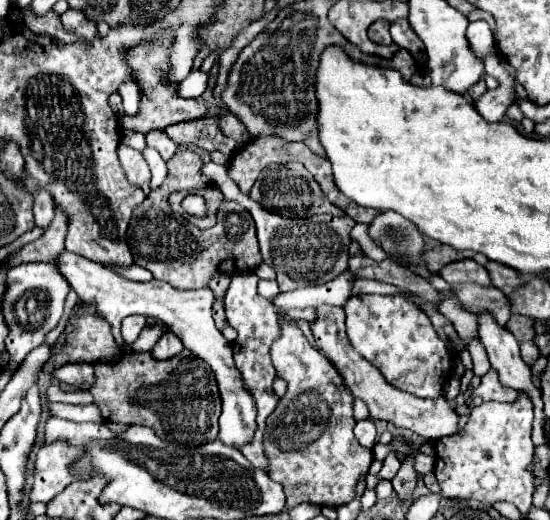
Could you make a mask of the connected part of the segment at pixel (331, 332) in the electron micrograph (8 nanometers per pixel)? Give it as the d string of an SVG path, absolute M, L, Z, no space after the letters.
M320 306L316 310L318 310L318 320L310 326L312 326L314 338L316 338L318 350L324 352L330 358L330 362L336 366L336 370L344 376L344 382L348 384L348 390L356 398L360 398L368 404L372 418L380 418L380 420L392 422L398 428L412 430L418 436L422 436L424 440L440 440L440 438L446 438L446 436L460 434L458 414L454 412L454 408L442 396L434 398L434 400L424 400L424 398L412 396L408 392L396 390L394 386L390 386L384 380L384 376L380 374L380 370L372 362L368 362L368 360L360 358L358 354L354 354L352 344L348 342L348 338L344 334L344 310L342 308L338 308L338 306Z

